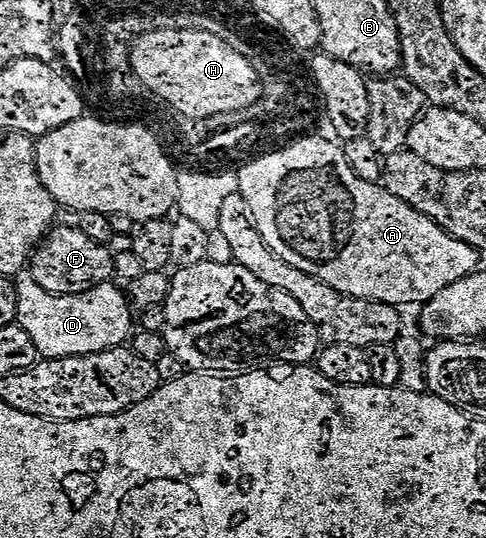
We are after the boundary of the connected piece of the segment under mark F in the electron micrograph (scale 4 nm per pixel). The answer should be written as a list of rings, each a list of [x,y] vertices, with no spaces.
[[[60,223],[51,228],[30,260],[33,278],[50,294],[82,294],[92,287],[109,284],[114,277],[115,252],[107,244],[96,243],[77,225],[70,225]]]

